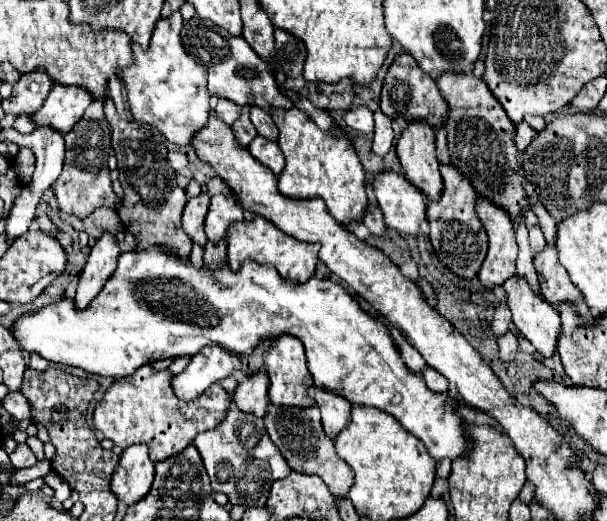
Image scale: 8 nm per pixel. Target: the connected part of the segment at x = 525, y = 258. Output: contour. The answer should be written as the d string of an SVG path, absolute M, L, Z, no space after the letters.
M522 221L516 229L516 237L518 237L518 259L516 259L516 267L518 267L518 273L522 277L528 279L530 287L533 291L540 291L538 289L538 281L536 281L536 271L534 271L534 265L532 265L532 251L530 251L530 239L528 239L528 229L526 229L526 223Z

